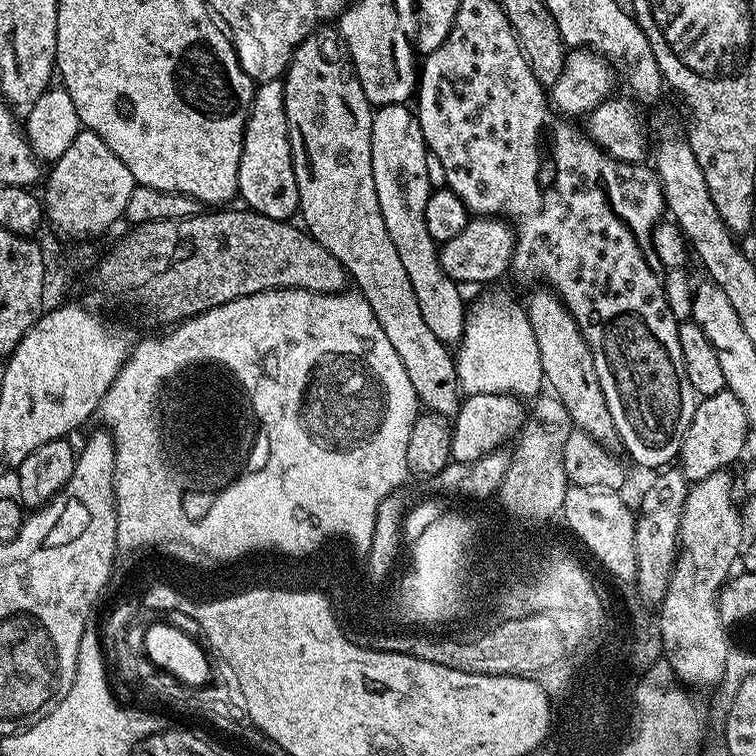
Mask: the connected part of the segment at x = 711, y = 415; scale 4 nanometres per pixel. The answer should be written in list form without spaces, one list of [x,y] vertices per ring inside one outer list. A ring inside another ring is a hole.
[[[725,390],[713,396],[703,397],[696,405],[694,418],[686,430],[684,441],[680,447],[679,471],[683,472],[685,480],[695,482],[702,478],[710,478],[710,474],[715,472],[731,469],[733,467],[731,464],[743,454],[744,447],[748,444],[748,435],[750,435],[750,429],[746,418],[746,410],[742,408],[742,402],[738,402],[738,398],[734,393]]]

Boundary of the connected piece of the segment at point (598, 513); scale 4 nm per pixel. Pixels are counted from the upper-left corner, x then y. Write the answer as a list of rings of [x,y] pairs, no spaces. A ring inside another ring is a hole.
[[[569,486],[566,490],[562,520],[571,522],[580,532],[579,543],[592,551],[592,556],[612,576],[628,582],[636,579],[636,550],[634,548],[634,530],[636,512],[628,509],[623,495],[605,492],[598,488],[577,488]]]

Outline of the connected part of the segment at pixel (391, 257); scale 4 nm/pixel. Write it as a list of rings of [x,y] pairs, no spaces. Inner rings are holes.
[[[321,26],[316,31],[310,33],[301,44],[292,51],[292,60],[288,63],[288,70],[284,73],[284,105],[286,106],[286,122],[288,123],[288,129],[290,130],[290,154],[292,155],[292,161],[294,162],[294,178],[298,181],[298,198],[300,199],[300,210],[298,213],[299,219],[302,221],[303,227],[306,229],[309,236],[314,237],[322,246],[326,246],[326,250],[330,250],[330,254],[334,254],[334,258],[338,258],[338,262],[341,266],[348,271],[351,283],[355,285],[364,301],[370,306],[370,310],[374,310],[374,318],[378,318],[378,326],[382,326],[382,334],[386,334],[386,338],[390,338],[390,346],[394,346],[394,350],[398,350],[398,358],[402,358],[402,366],[406,366],[406,374],[410,374],[410,382],[414,386],[416,391],[416,397],[421,402],[421,405],[427,411],[434,412],[438,416],[445,418],[455,417],[456,412],[459,410],[462,403],[462,385],[456,375],[456,362],[453,353],[450,351],[449,345],[444,344],[438,338],[434,338],[434,333],[430,331],[430,326],[426,326],[425,319],[422,318],[422,309],[418,306],[418,298],[414,294],[414,286],[410,286],[410,274],[406,274],[406,269],[402,267],[401,260],[398,259],[398,250],[394,250],[394,242],[390,242],[390,234],[386,234],[386,222],[382,222],[382,206],[378,206],[378,190],[374,190],[374,170],[372,169],[372,113],[374,111],[373,105],[369,104],[366,94],[362,90],[362,82],[358,82],[356,77],[356,71],[352,65],[352,59],[348,53],[348,47],[344,45],[344,40],[340,37],[339,31],[332,26]]]

